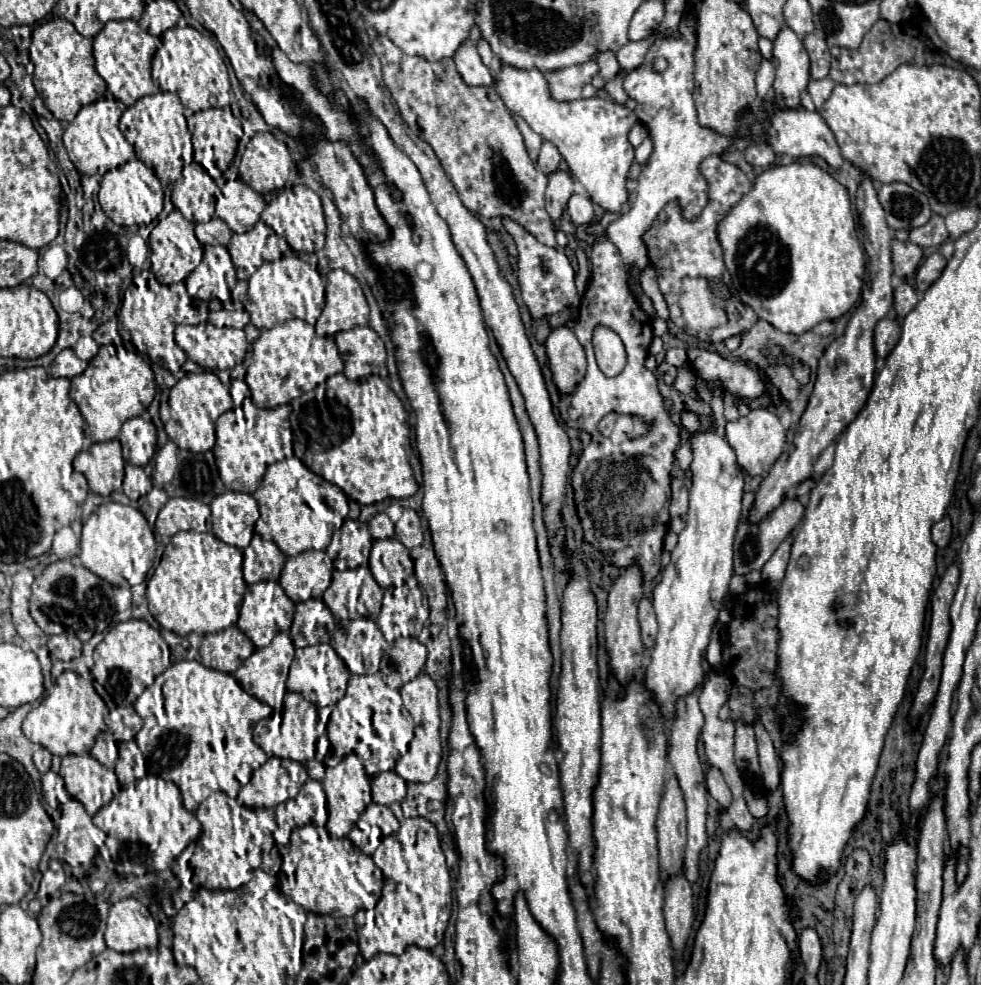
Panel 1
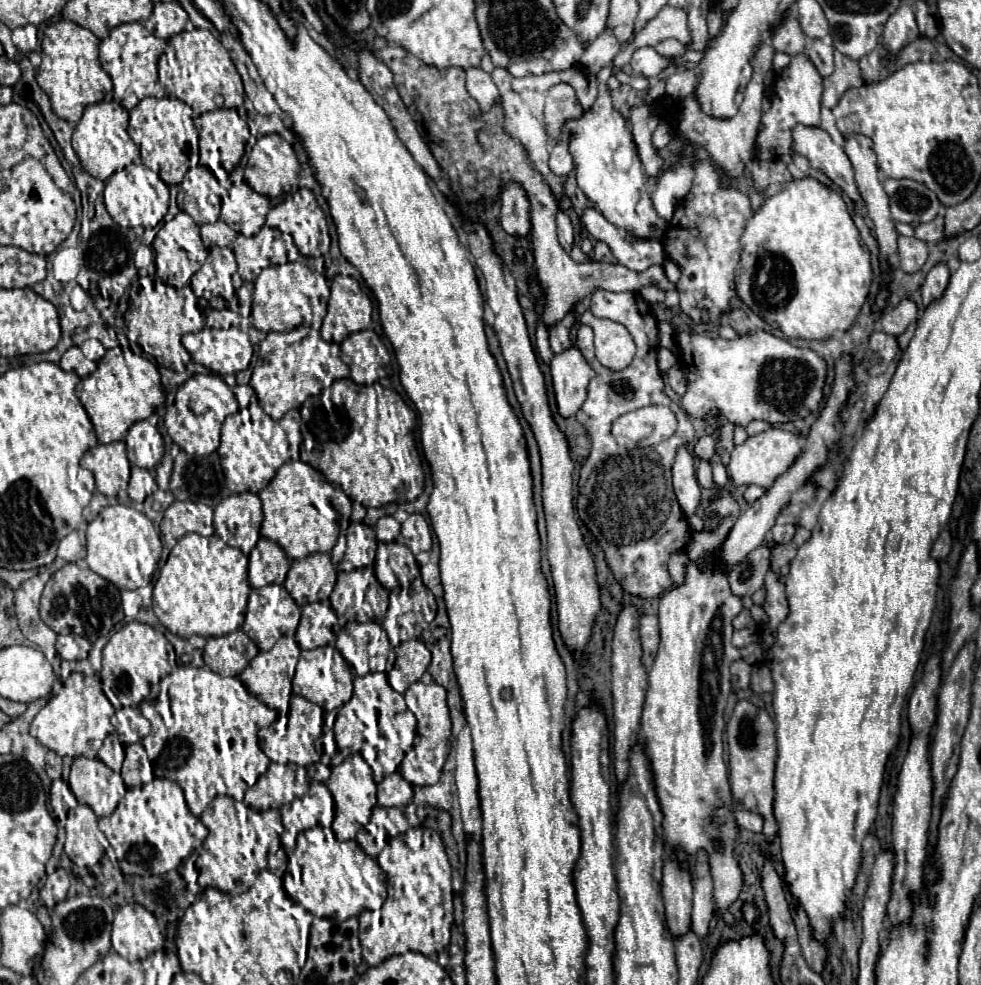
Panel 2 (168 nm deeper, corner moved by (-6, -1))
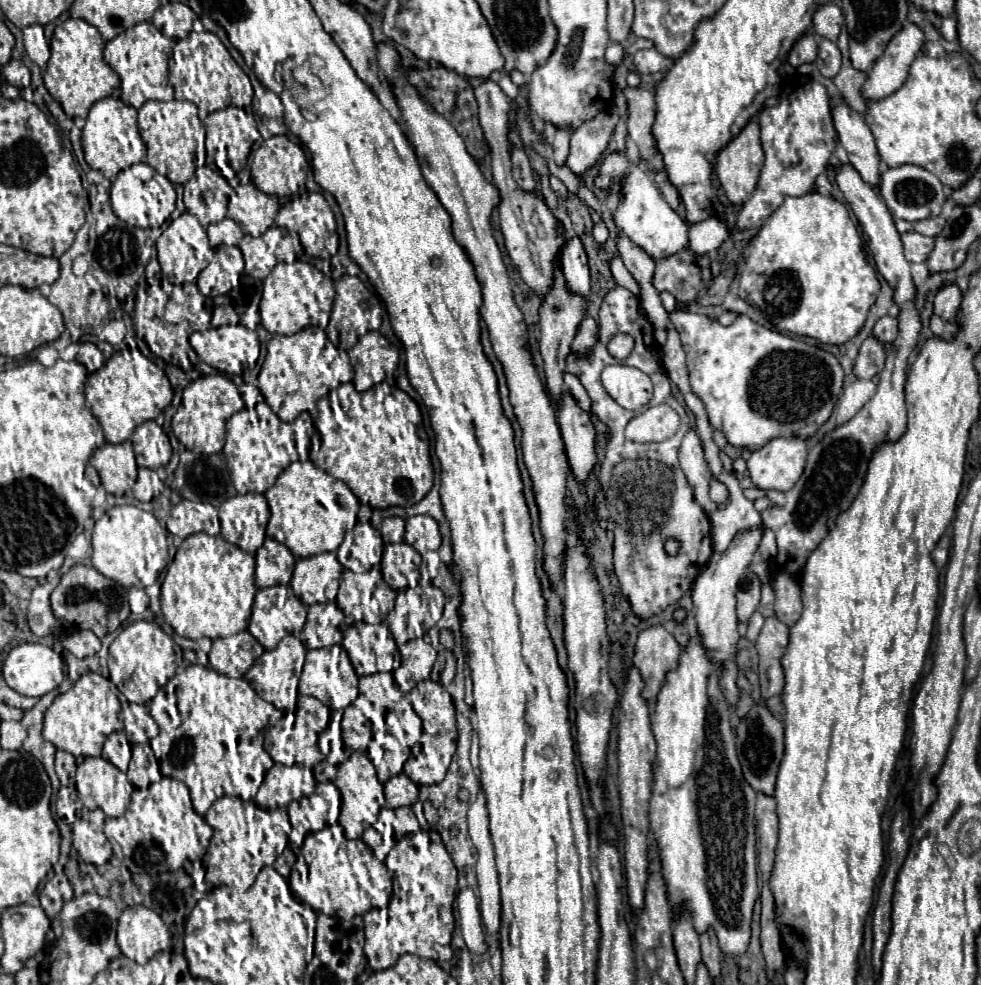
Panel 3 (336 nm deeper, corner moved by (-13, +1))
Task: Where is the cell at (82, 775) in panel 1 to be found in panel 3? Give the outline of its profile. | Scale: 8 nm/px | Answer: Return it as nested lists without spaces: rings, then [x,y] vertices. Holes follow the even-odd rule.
[[[86,757],[76,769],[76,789],[82,799],[94,797],[96,805],[108,817],[120,817],[126,811],[126,803],[116,803],[116,777],[118,769],[102,757]]]

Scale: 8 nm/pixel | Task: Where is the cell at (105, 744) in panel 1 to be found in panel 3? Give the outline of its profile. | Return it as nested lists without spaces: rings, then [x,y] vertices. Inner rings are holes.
[[[124,731],[112,733],[108,735],[106,743],[104,743],[104,751],[102,757],[110,763],[114,763],[120,771],[128,769],[128,761],[130,761],[130,743]]]

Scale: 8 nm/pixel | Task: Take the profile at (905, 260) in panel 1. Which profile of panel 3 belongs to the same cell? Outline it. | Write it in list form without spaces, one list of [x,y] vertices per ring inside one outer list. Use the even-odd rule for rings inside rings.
[[[904,233],[902,243],[904,243],[904,257],[910,263],[924,263],[934,249],[934,239],[924,237],[920,233]]]

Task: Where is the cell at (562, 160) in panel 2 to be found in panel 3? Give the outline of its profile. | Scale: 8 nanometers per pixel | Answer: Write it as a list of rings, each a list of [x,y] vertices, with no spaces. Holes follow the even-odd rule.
[[[610,109],[608,113],[598,113],[592,121],[584,121],[584,125],[572,133],[570,155],[566,161],[572,173],[582,175],[604,155],[618,119],[620,117]]]

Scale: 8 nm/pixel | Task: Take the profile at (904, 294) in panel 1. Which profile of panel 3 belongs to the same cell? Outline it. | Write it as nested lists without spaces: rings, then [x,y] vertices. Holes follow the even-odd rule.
[[[884,315],[874,325],[874,337],[882,343],[892,343],[898,337],[898,317],[896,315]]]

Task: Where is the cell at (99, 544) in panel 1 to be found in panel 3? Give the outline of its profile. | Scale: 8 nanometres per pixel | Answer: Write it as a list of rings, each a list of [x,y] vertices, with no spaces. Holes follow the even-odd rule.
[[[114,505],[96,521],[92,531],[92,549],[94,549],[92,565],[104,577],[114,581],[112,589],[132,588],[128,593],[128,601],[132,609],[128,621],[142,619],[142,613],[148,609],[150,603],[148,595],[142,589],[152,585],[168,563],[166,529],[158,523],[158,519],[152,513],[144,509],[138,509],[134,505]]]

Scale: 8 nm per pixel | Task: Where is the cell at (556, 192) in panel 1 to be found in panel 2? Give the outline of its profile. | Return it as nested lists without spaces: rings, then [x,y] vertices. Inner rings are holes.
[[[563,211],[557,213],[557,231],[559,231],[559,243],[561,243],[561,247],[567,253],[571,253],[571,247],[573,247],[573,227],[571,227],[569,217]]]

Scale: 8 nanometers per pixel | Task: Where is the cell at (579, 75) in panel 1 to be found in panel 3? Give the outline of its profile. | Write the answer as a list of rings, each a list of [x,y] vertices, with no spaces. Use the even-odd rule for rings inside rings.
[[[556,129],[556,133],[554,133],[552,149],[554,149],[554,161],[556,161],[556,165],[564,165],[566,163],[570,135],[572,135],[572,129]]]

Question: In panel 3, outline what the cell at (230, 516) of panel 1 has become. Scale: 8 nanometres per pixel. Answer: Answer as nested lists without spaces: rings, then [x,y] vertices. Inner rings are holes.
[[[244,493],[226,499],[218,509],[222,531],[220,535],[238,545],[240,549],[254,553],[266,539],[266,525],[270,519],[268,501],[260,493]]]

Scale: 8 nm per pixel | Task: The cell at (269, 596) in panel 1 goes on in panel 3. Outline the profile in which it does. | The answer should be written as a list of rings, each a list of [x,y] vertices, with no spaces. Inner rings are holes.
[[[274,585],[272,589],[258,589],[248,631],[260,641],[264,649],[274,649],[286,635],[300,635],[306,623],[306,605],[292,593],[288,585]]]

